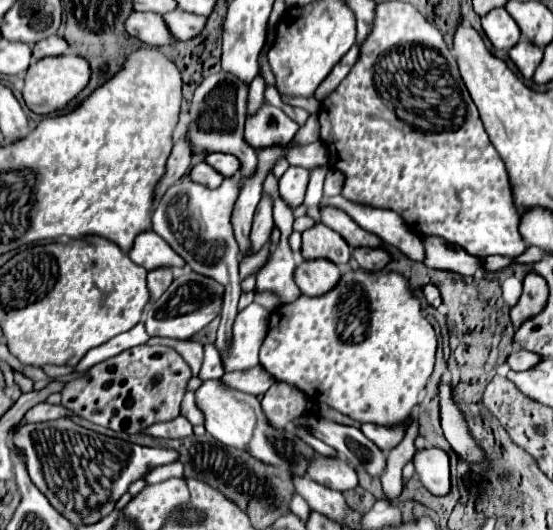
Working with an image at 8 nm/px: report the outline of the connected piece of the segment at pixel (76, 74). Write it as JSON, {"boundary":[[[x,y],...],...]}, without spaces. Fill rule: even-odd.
{"boundary":[[[59,55],[59,57],[45,57],[31,63],[27,77],[23,99],[33,113],[49,115],[59,109],[65,109],[89,83],[89,63],[77,55]]]}

